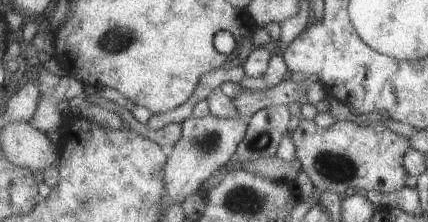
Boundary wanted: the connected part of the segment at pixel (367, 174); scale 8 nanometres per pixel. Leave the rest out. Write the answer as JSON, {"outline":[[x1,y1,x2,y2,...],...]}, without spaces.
{"outline":[[300,119,298,126,289,132,295,140,295,153,299,154,298,160,306,171,313,186,321,193,331,191,342,196,350,193,364,193,369,191,391,194,407,187,408,172,405,168,405,156,411,150,409,139,395,134,385,120,373,122,367,127,359,126,354,122,337,121,329,128,321,128,314,119]]}

